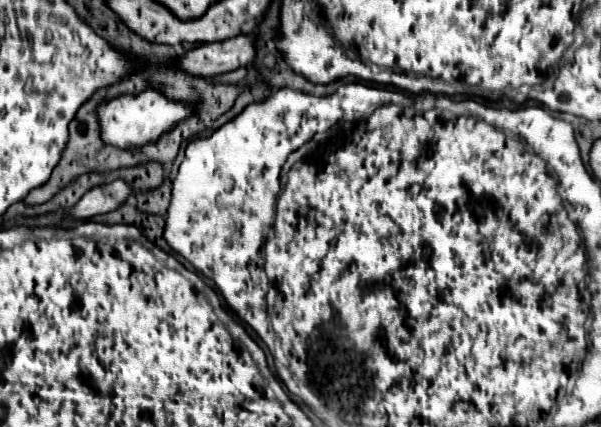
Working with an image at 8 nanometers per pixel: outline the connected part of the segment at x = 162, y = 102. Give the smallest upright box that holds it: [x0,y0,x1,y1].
[99,89,193,149]

